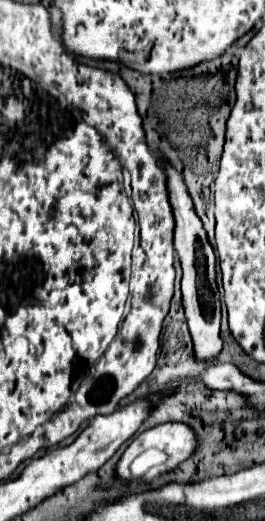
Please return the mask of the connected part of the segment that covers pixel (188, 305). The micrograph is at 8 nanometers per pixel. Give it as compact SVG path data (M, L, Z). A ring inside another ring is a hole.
M163 162L163 168L167 172L167 188L169 188L169 200L175 214L175 252L181 260L183 268L183 280L181 280L181 292L183 292L183 306L185 316L189 324L189 332L195 344L195 356L199 360L211 360L221 350L221 338L219 338L219 318L221 318L221 302L219 302L219 290L215 282L215 254L207 240L207 234L203 230L201 220L197 218L193 210L193 202L187 194L187 188L183 184L183 178L179 172L175 172L167 162Z

